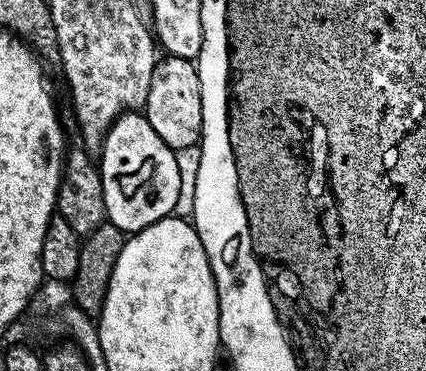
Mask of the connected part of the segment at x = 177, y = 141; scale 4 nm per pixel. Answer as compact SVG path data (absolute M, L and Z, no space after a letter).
M163 56L153 68L153 80L149 84L149 96L145 107L145 117L165 140L170 150L180 150L199 146L203 137L203 113L201 112L201 80L199 67L192 59Z

